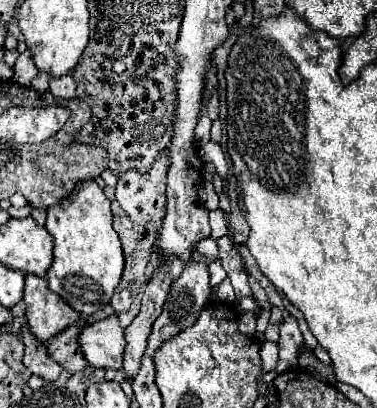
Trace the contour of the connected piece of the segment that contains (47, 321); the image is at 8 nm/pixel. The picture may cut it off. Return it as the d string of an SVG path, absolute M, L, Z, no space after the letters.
M34 274L26 276L22 300L26 304L26 324L30 332L44 342L66 326L72 326L80 316L58 294L48 290L46 278Z

